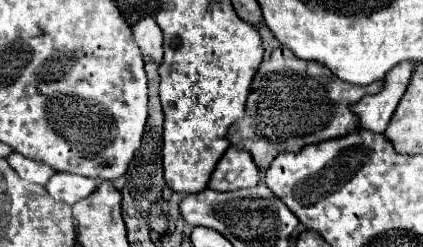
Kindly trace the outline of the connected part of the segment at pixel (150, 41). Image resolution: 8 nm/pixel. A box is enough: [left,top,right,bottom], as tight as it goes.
[133,16,163,62]

